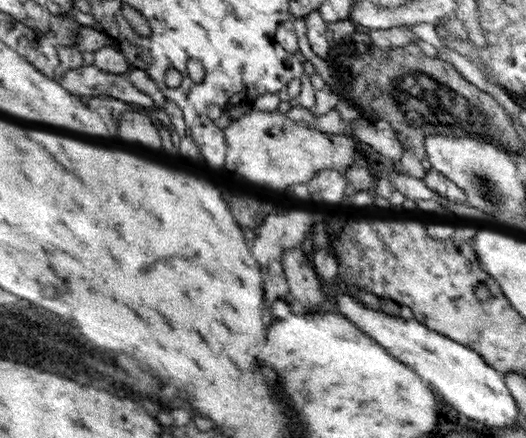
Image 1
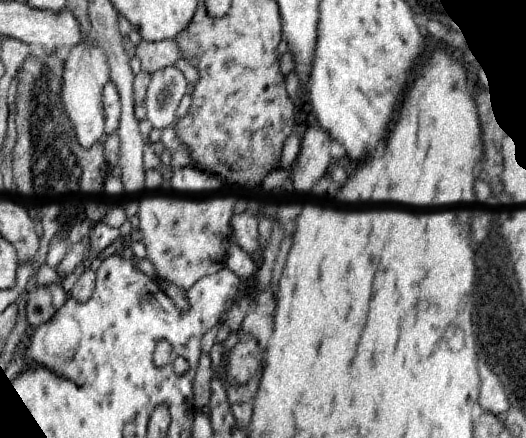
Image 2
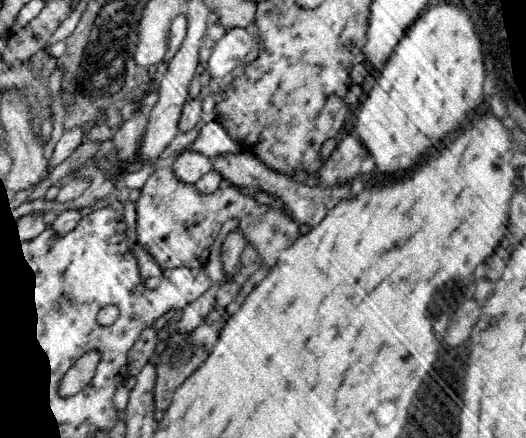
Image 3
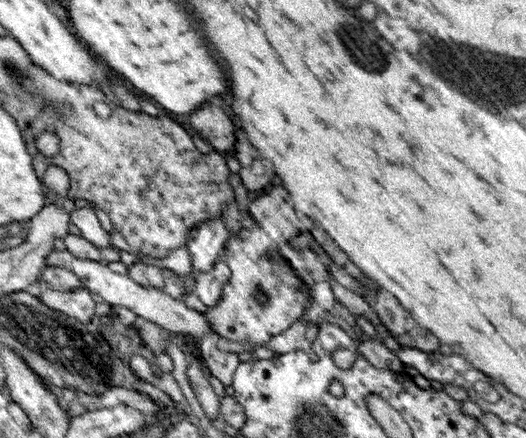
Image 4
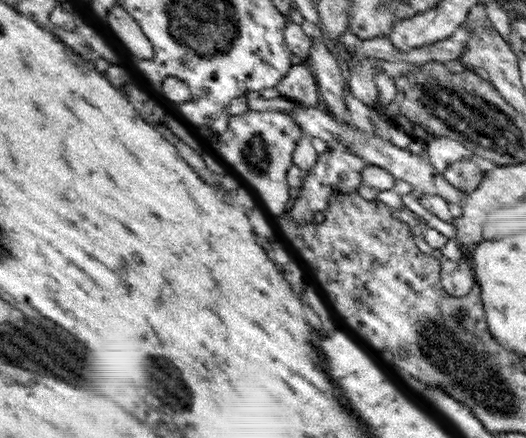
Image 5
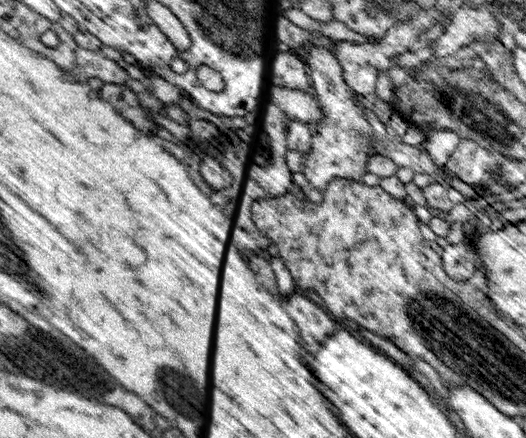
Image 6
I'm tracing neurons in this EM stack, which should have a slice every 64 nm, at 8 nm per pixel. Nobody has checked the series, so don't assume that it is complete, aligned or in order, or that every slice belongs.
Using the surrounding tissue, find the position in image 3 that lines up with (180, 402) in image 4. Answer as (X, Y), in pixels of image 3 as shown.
(70, 163)

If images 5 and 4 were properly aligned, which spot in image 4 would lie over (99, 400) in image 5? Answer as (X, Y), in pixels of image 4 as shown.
(425, 25)

